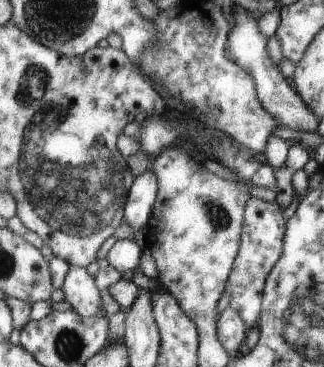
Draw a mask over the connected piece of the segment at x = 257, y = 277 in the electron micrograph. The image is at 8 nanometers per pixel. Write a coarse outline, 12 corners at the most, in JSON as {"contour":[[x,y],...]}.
{"contour":[[249,198],[225,292],[249,332],[260,323],[288,221]]}

